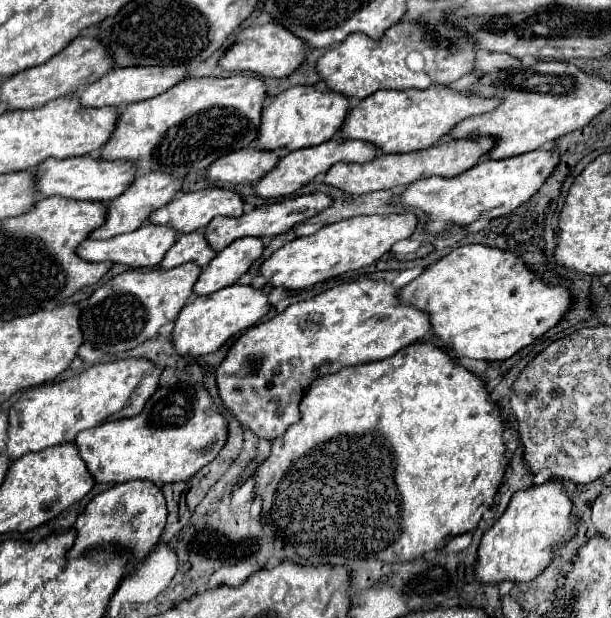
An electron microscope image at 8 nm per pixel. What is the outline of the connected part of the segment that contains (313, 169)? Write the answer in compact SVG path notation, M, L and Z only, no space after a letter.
M329 139L325 145L315 145L315 147L307 147L307 149L297 149L287 153L285 157L281 157L275 165L275 169L271 169L267 175L263 175L255 185L253 185L253 193L257 197L265 197L265 199L275 199L275 197L287 197L293 191L305 187L309 181L313 181L317 175L327 173L331 165L345 161L345 163L367 163L377 155L377 149L371 143L365 141L351 141L351 139Z

